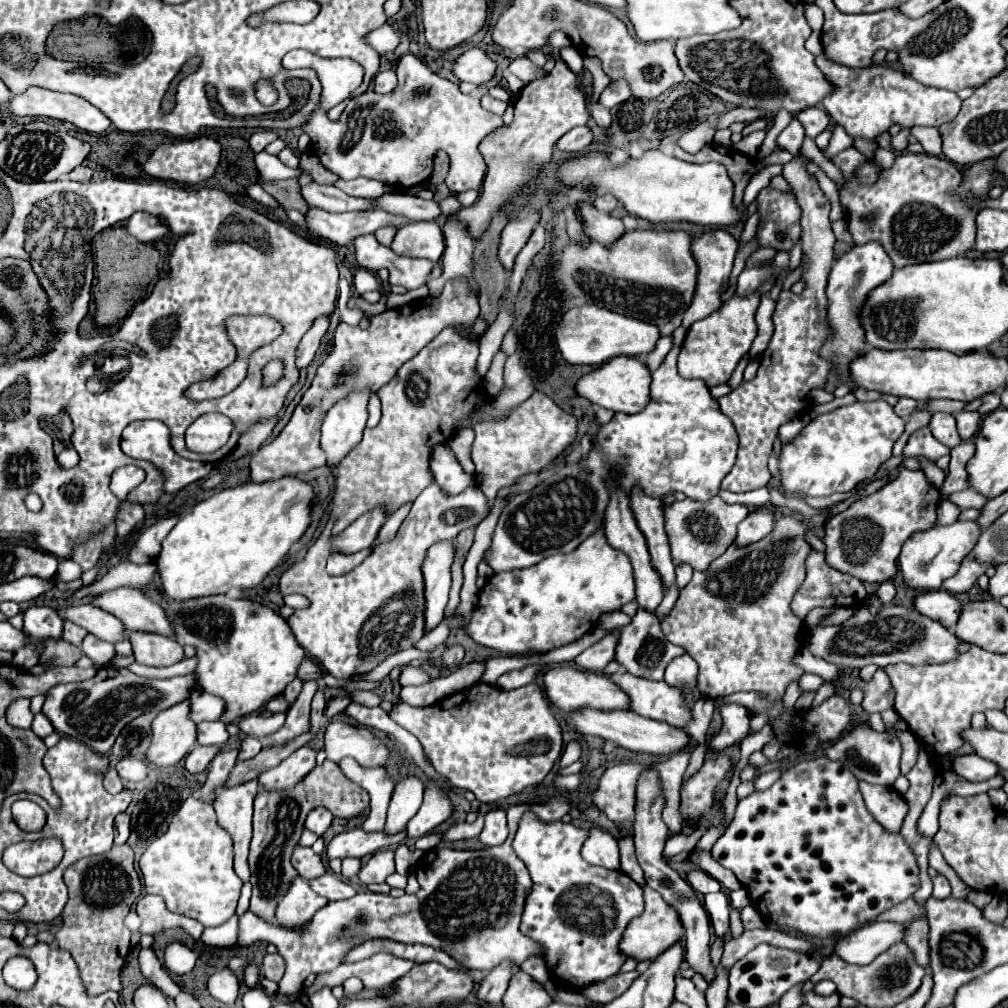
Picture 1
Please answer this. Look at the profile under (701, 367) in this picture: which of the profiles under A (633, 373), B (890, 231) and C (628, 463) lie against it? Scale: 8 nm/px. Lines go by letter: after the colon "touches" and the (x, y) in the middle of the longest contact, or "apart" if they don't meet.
A: apart
B: apart
C: touches (688, 378)

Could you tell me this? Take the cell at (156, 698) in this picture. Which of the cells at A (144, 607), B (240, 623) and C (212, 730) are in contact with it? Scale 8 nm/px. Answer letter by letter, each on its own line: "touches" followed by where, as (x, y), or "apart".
A: apart
B: touches (197, 679)
C: apart

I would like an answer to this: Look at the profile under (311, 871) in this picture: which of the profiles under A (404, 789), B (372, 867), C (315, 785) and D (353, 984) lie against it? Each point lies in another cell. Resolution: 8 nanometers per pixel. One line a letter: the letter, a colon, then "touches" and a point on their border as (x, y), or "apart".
A: apart
B: apart
C: touches (291, 861)
D: apart

